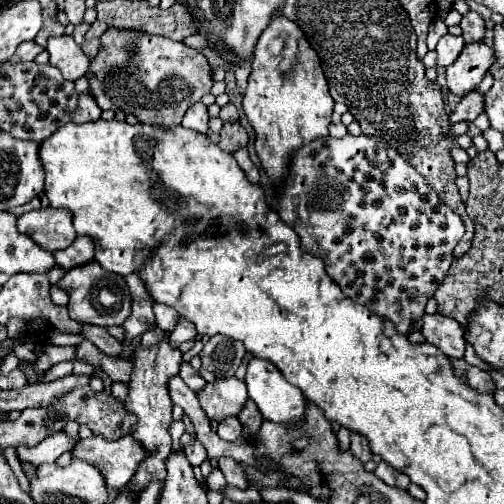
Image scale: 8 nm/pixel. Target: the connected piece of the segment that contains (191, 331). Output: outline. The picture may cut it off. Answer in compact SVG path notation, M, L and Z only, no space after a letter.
M180 317L178 324L176 324L175 328L171 332L170 344L173 347L178 348L181 343L195 339L196 336L197 331L194 324L185 318Z

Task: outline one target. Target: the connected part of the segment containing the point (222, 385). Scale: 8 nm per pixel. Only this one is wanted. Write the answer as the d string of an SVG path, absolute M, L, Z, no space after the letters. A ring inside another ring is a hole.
M232 376L206 384L206 388L198 394L198 398L202 408L206 410L206 416L220 424L230 416L238 416L240 408L248 400L248 394L244 380Z

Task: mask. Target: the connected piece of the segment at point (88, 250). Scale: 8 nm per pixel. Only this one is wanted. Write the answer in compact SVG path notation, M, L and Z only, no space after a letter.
M78 236L72 246L54 252L54 260L60 268L70 270L76 266L82 266L84 262L94 260L94 242L88 236Z

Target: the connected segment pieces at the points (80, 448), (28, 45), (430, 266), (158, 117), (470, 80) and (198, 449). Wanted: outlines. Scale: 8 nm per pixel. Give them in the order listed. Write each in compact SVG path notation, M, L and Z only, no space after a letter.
M92 436L88 440L80 440L74 446L72 456L98 468L108 480L108 490L120 490L136 472L140 458L144 458L144 450L140 450L140 446L136 446L128 436L112 442Z
M32 40L22 42L22 44L16 48L14 56L12 56L8 62L30 62L30 60L34 60L42 50L44 50L44 48L38 46L36 42L32 42Z
M346 134L340 140L336 140L336 138L320 138L320 140L314 140L314 142L306 144L306 146L302 146L302 148L298 148L294 152L294 156L292 156L292 162L290 162L286 188L282 188L282 192L276 196L274 208L276 208L278 216L288 226L292 226L294 232L300 236L304 252L324 260L328 276L342 288L342 292L348 294L348 298L352 302L368 306L374 314L378 314L382 318L388 318L400 334L410 334L414 330L420 330L420 326L422 326L420 318L424 314L424 306L434 296L436 288L440 286L440 282L448 274L448 268L450 268L450 262L452 262L452 252L454 252L458 240L464 234L464 224L458 218L458 214L454 214L444 202L440 202L440 198L436 198L434 190L428 190L424 178L420 178L420 174L416 174L416 170L412 170L412 166L408 166L408 162L404 162L404 158L400 158L396 154L396 150L392 150L392 146L388 146L384 140L368 138L364 134L360 134L360 136Z
M108 28L100 36L100 42L102 48L94 58L90 58L90 70L86 78L90 84L90 94L102 110L122 110L126 114L134 114L140 122L152 126L176 126L180 124L180 118L186 114L186 110L192 104L200 102L200 98L212 88L212 70L204 54L184 46L182 42L174 42L164 36L152 36L142 30L120 28Z
M484 42L466 44L456 62L446 68L450 94L462 98L474 88L478 88L492 62L494 62L494 50L488 48Z
M194 442L192 446L184 448L184 452L186 452L186 458L190 460L190 464L192 464L192 466L198 466L198 464L202 464L202 462L208 458L206 448L204 448L200 442Z

